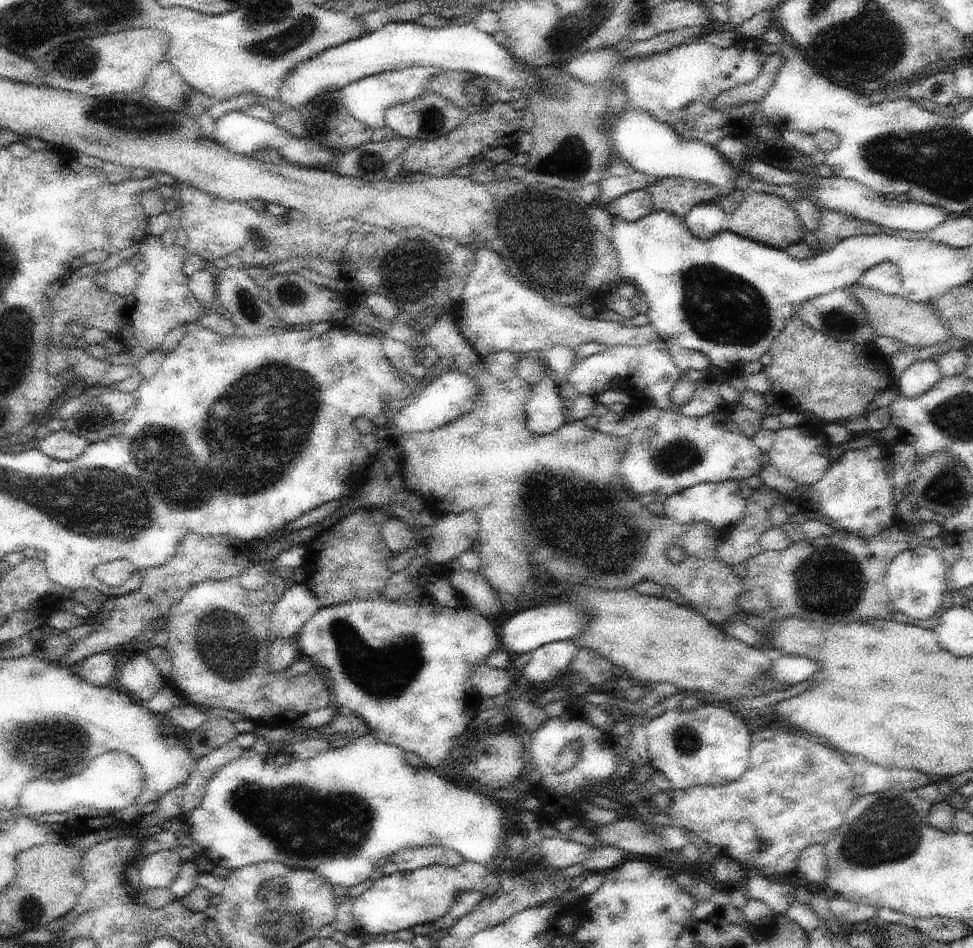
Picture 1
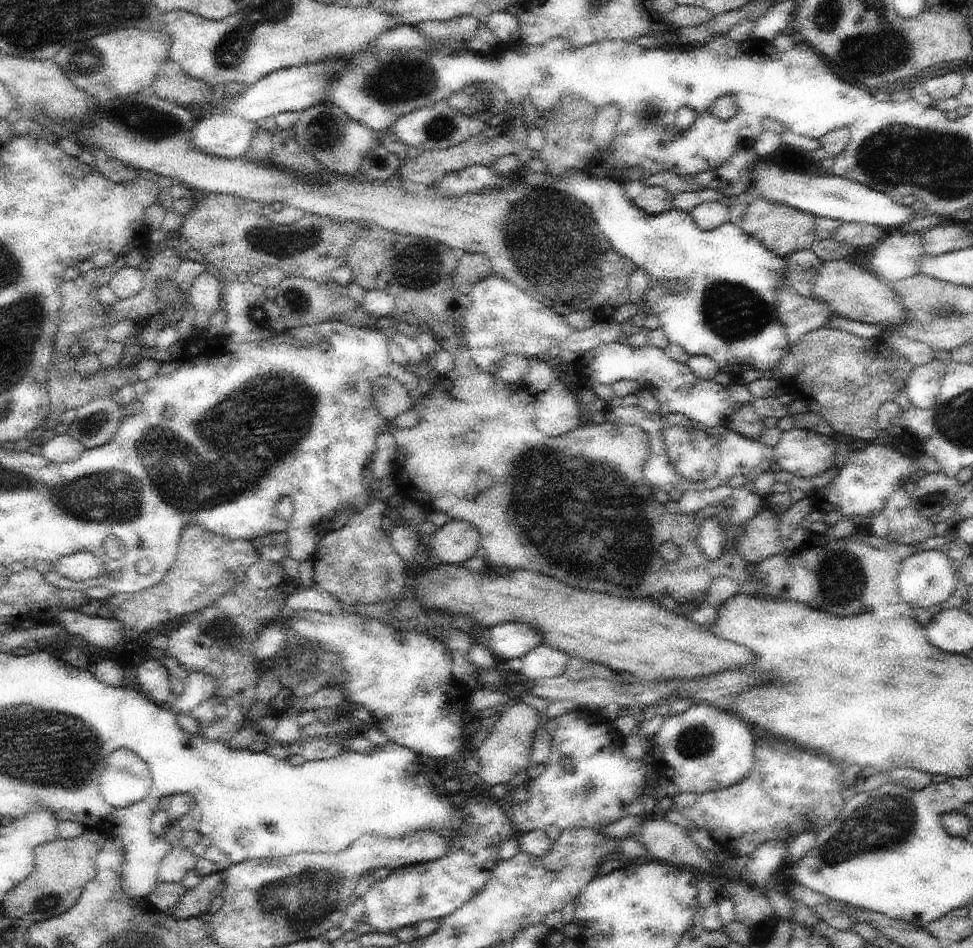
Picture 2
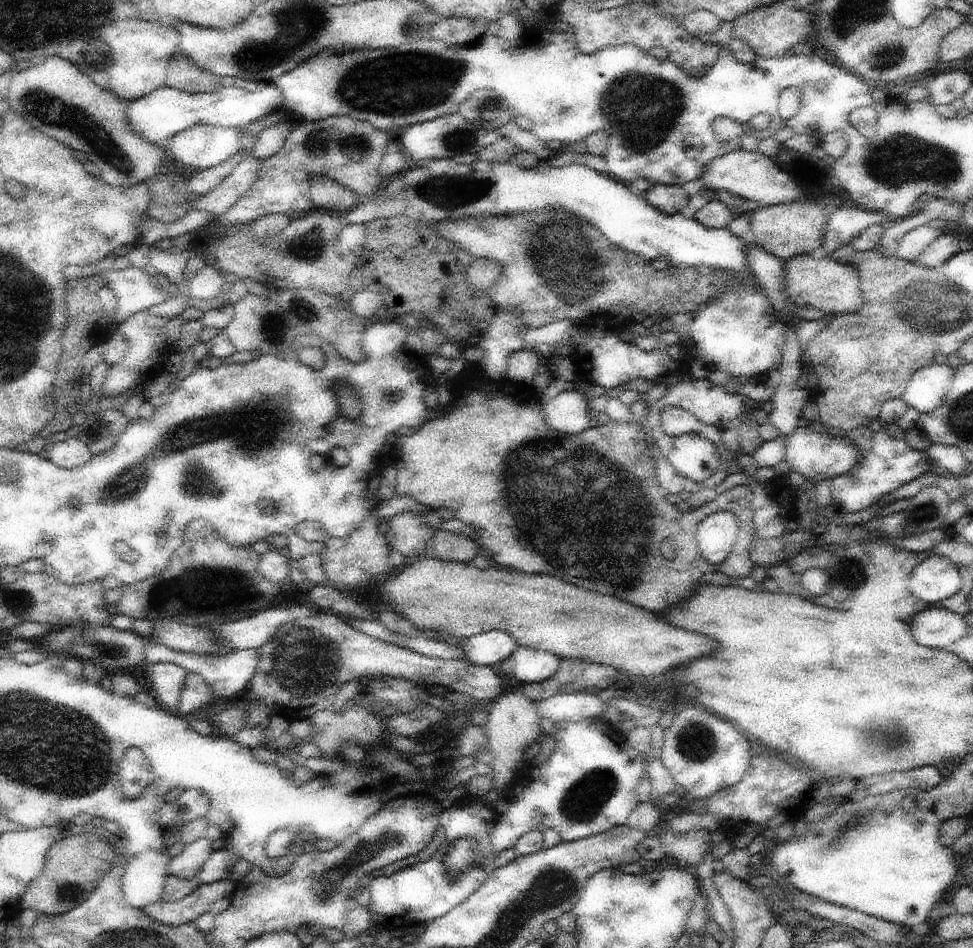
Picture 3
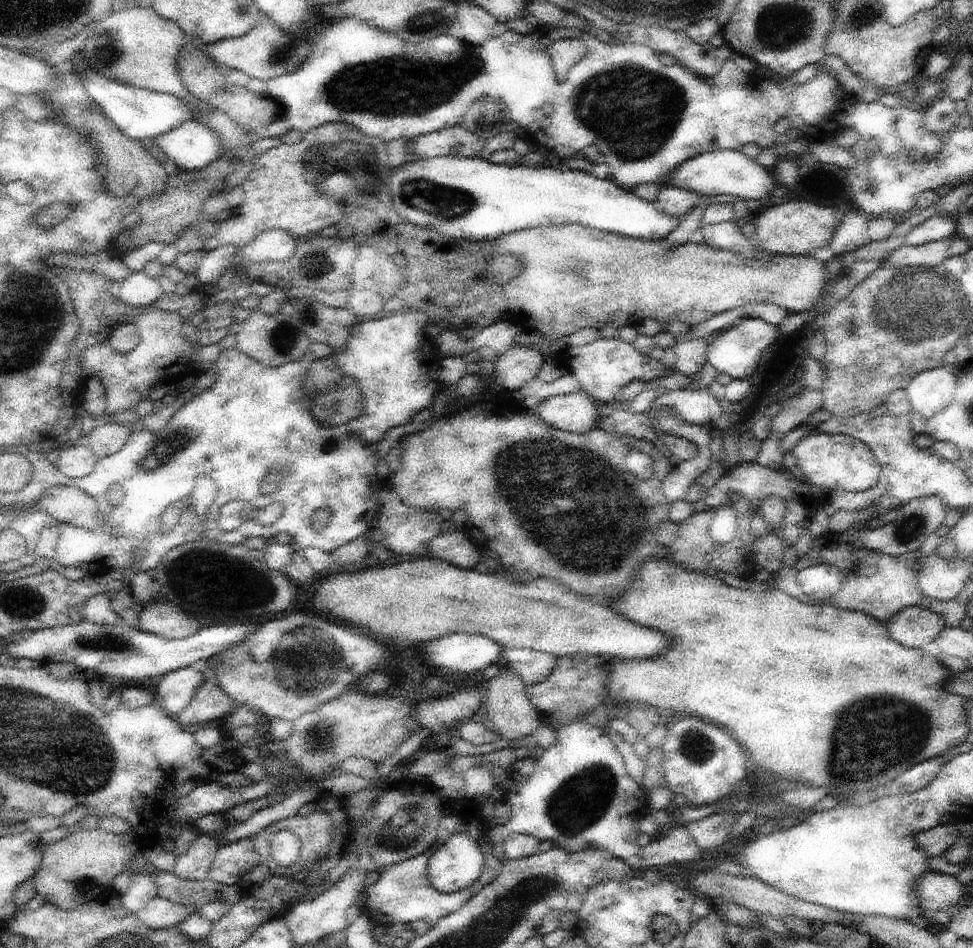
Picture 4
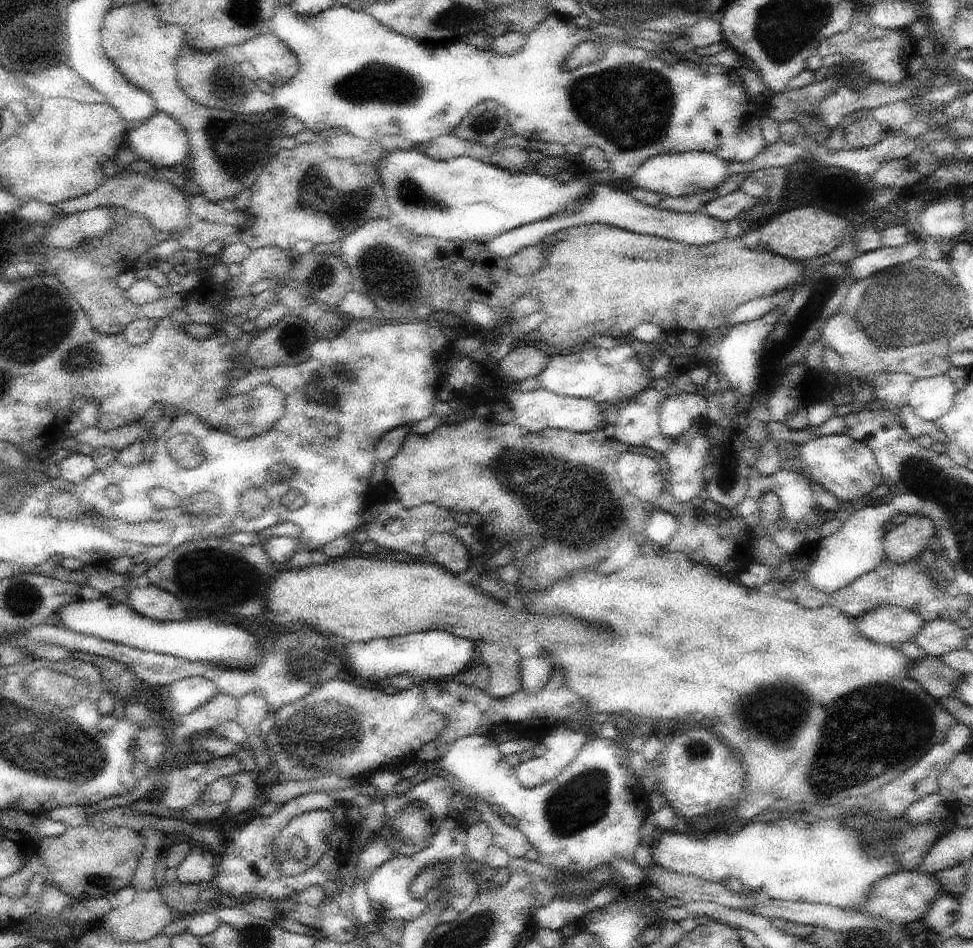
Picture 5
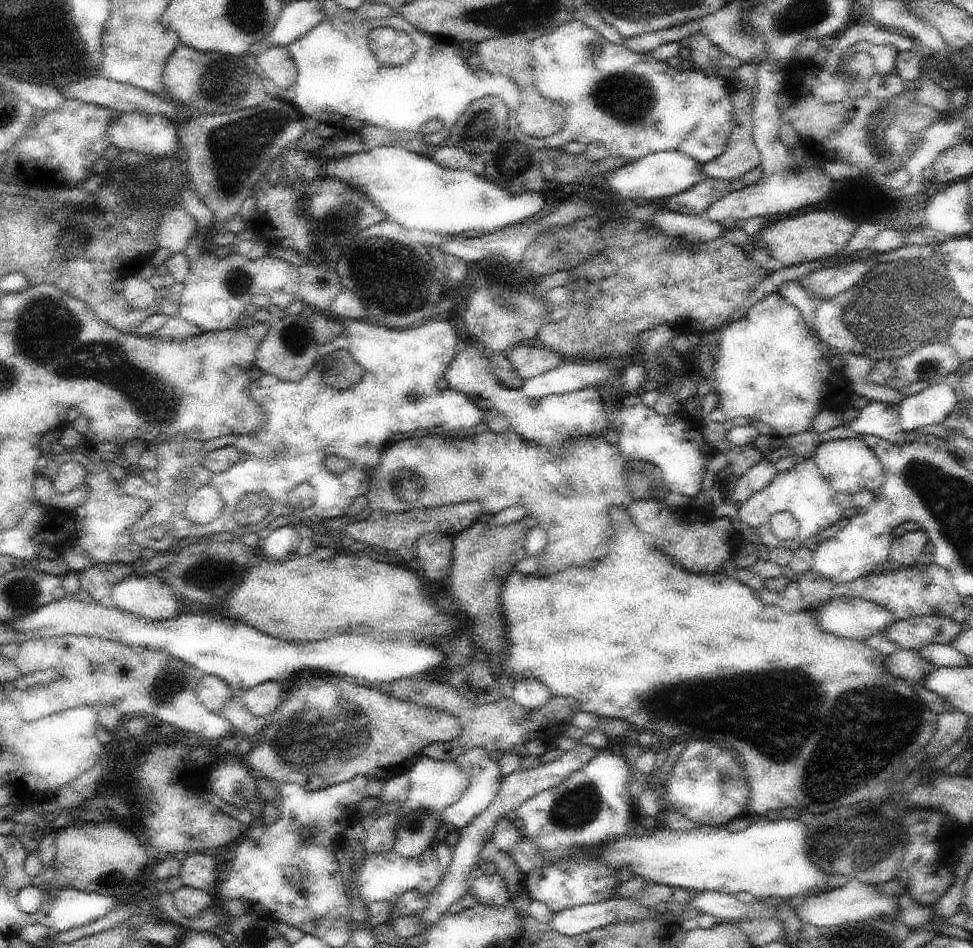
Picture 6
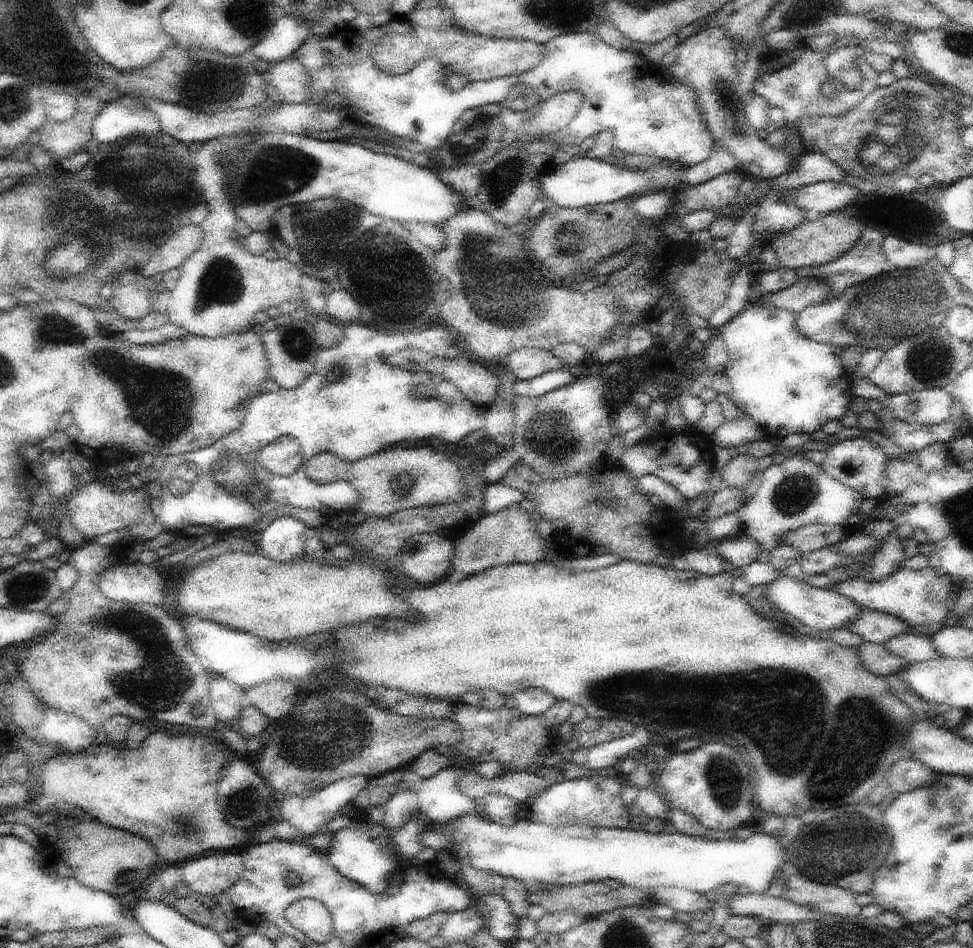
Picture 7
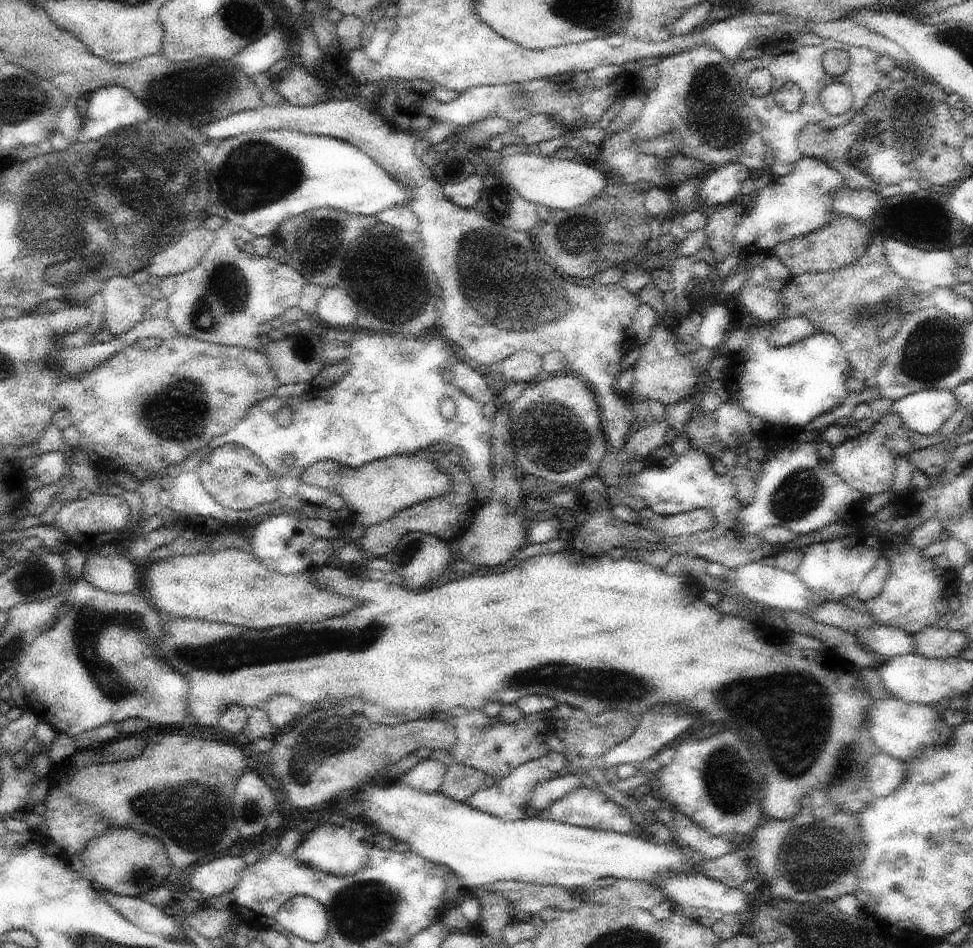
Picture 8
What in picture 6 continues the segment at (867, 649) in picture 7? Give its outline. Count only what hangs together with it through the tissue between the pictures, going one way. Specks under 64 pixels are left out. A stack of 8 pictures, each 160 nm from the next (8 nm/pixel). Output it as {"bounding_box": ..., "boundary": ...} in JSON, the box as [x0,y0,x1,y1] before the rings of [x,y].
{"bounding_box":[883,649,935,686],"boundary":[[[914,649],[892,651],[892,654],[885,656],[883,666],[892,676],[924,686],[927,676],[935,669],[934,665],[925,661]]]}

